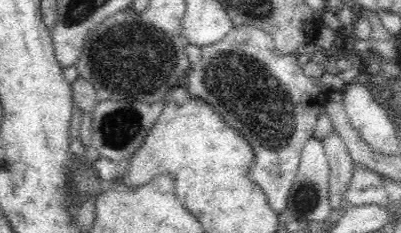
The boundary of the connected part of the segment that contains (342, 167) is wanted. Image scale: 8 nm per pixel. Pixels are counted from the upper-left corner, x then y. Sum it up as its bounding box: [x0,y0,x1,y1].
[320,130,355,210]

